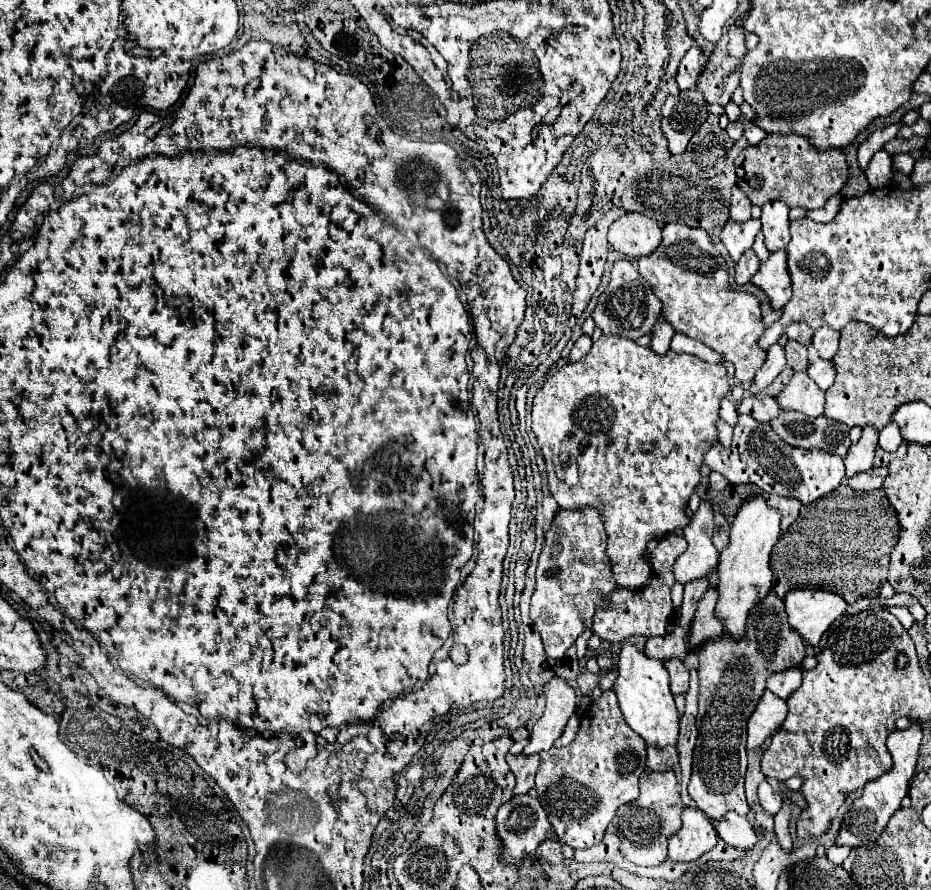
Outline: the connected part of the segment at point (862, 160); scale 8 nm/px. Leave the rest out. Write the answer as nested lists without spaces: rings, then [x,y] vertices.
[[[893,123],[893,125],[887,125],[883,129],[877,129],[873,131],[857,149],[857,155],[859,155],[859,167],[865,171],[865,165],[869,163],[869,159],[873,157],[873,153],[877,153],[887,141],[895,139],[897,137],[897,131],[903,123]]]

